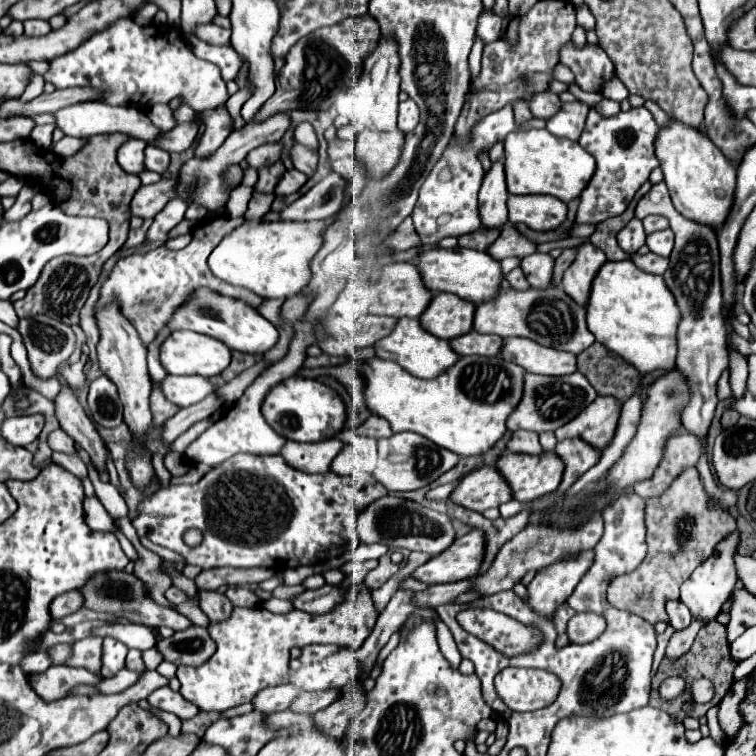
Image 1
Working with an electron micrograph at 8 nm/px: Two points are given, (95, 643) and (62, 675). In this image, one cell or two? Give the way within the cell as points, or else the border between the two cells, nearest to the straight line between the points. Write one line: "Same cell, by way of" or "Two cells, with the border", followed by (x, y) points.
Two cells, with the border (63, 664), (65, 666), (70, 666), (73, 668), (86, 668), (87, 670), (92, 671), (93, 674), (102, 677)

